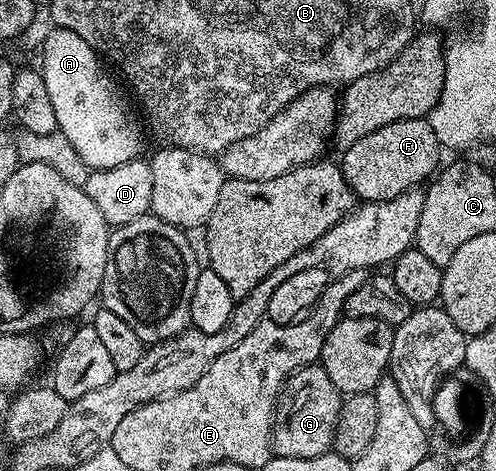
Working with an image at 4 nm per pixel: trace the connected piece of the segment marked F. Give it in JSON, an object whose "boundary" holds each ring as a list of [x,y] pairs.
{"boundary":[[[406,118],[358,138],[354,146],[343,149],[344,160],[339,166],[352,193],[361,201],[371,202],[398,198],[406,190],[420,188],[441,167],[440,155],[442,149],[428,119]]]}

